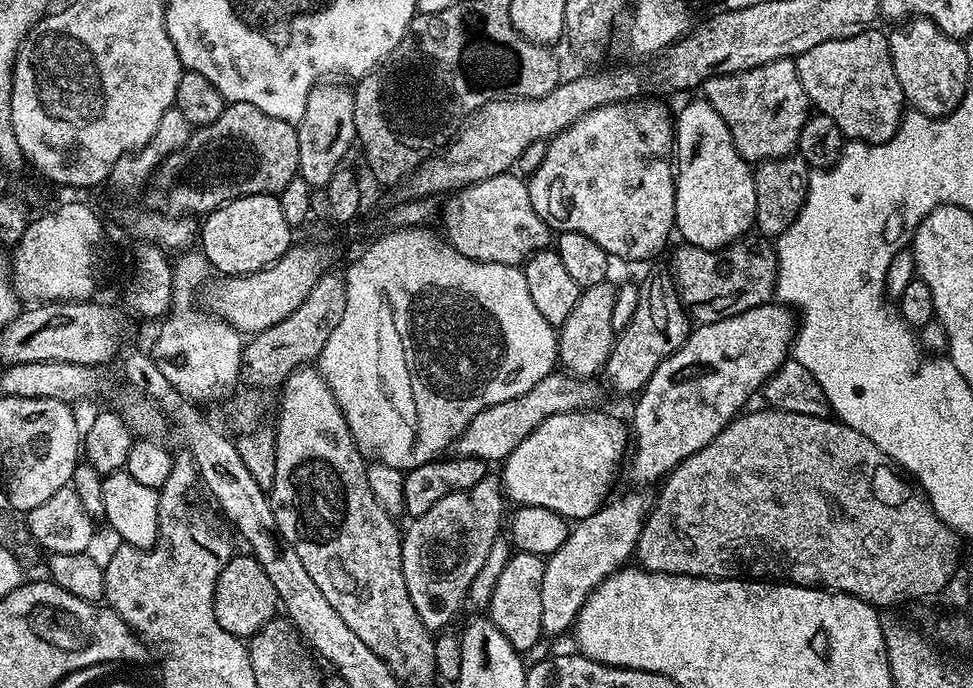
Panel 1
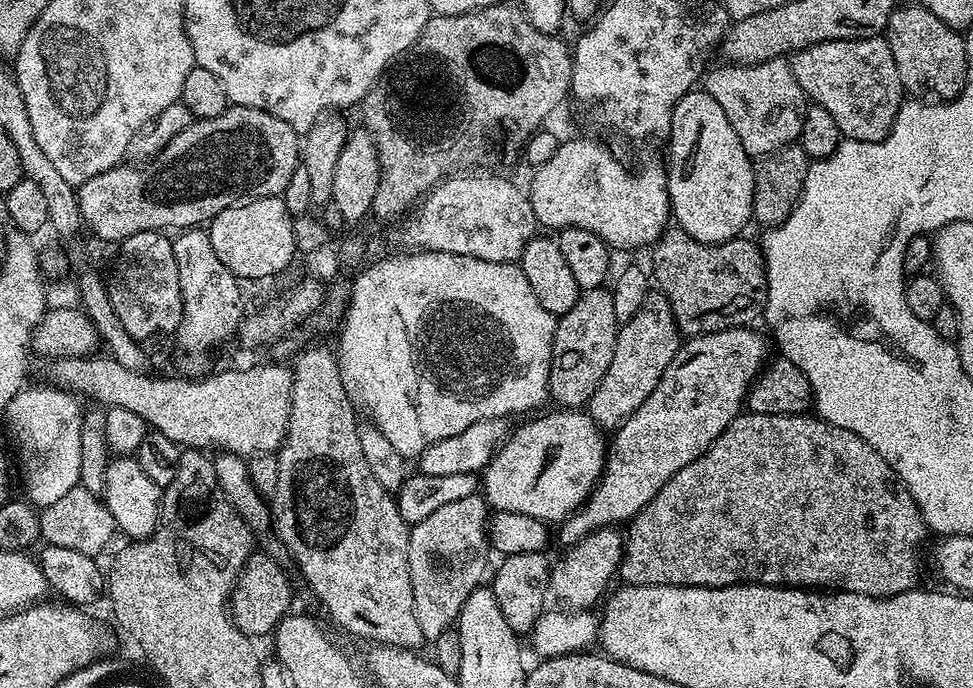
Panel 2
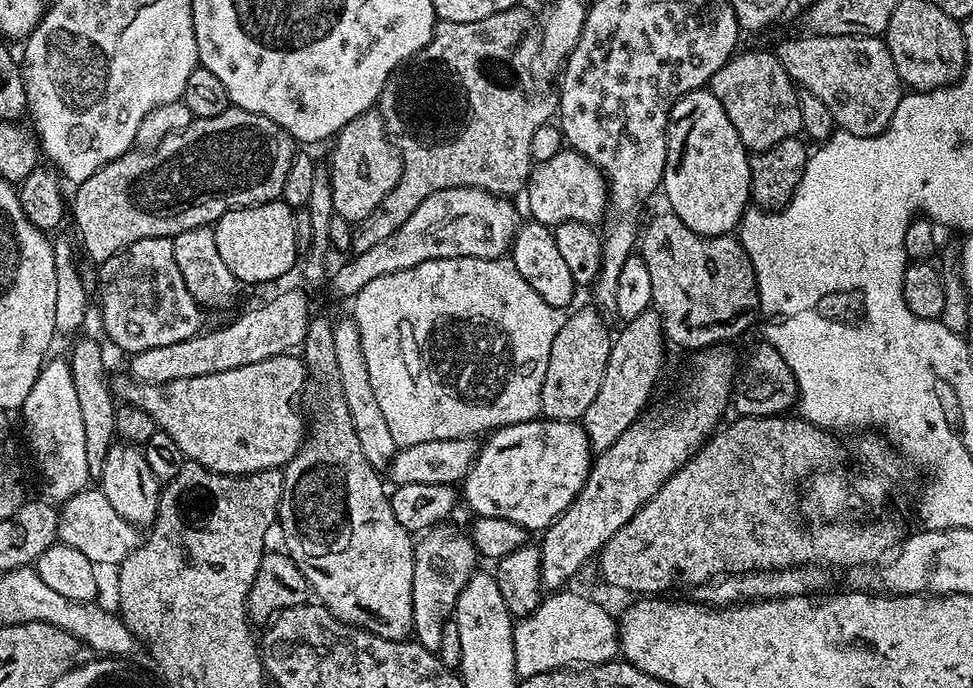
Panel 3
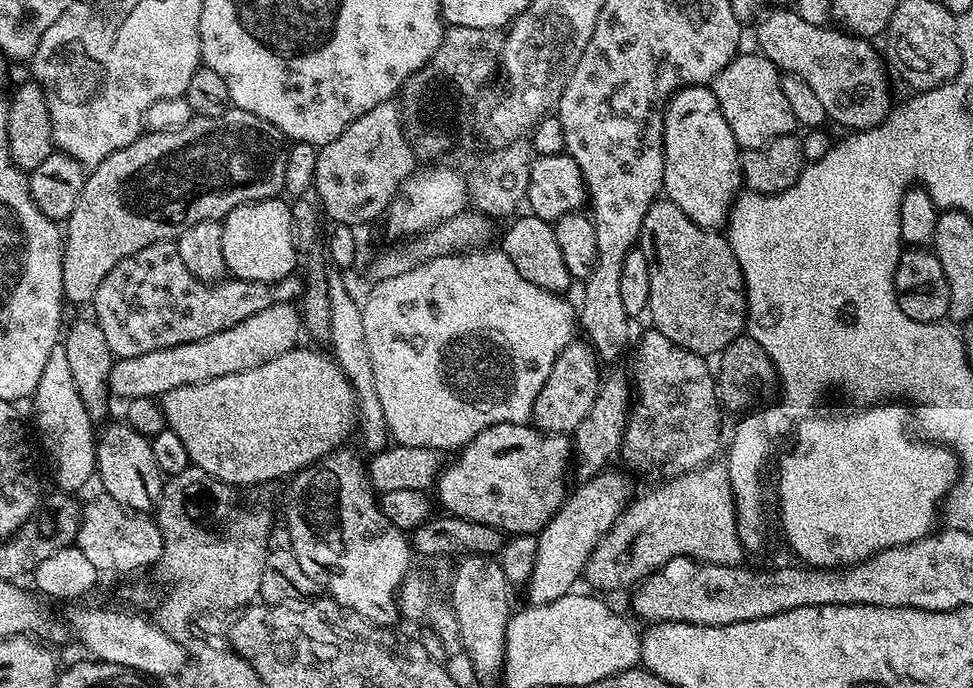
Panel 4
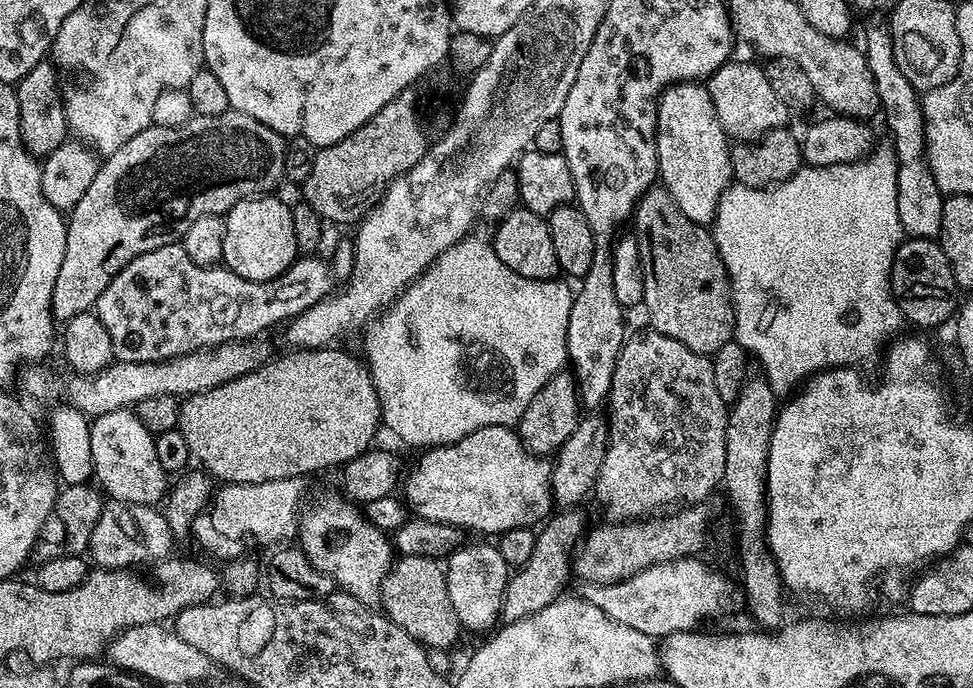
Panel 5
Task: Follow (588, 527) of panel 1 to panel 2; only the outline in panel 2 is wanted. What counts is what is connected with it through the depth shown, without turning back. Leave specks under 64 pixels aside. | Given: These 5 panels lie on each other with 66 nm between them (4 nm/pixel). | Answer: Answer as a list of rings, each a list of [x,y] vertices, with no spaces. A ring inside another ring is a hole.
[[[615,527],[600,528],[590,536],[585,536],[579,544],[571,549],[569,556],[552,564],[552,582],[550,592],[553,597],[561,600],[568,610],[588,610],[599,605],[602,597],[609,591],[608,583],[620,571],[620,559],[624,557],[625,537],[620,536]],[[608,588],[608,589],[607,589]],[[605,591],[605,592],[604,592]],[[604,592],[604,593],[603,593]],[[600,595],[601,600],[600,600]],[[600,600],[600,601],[599,601]]]

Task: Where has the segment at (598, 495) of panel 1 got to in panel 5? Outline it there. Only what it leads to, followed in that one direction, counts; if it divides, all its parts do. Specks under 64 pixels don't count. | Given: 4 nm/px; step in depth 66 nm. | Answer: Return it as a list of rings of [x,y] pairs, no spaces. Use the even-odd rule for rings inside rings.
[[[507,424],[482,426],[482,430],[474,430],[458,442],[421,451],[419,456],[420,461],[409,472],[407,469],[402,480],[402,499],[413,517],[430,522],[446,522],[461,530],[473,528],[476,532],[499,534],[539,525],[547,521],[553,511],[551,463],[535,452],[529,452],[520,441],[519,431]]]

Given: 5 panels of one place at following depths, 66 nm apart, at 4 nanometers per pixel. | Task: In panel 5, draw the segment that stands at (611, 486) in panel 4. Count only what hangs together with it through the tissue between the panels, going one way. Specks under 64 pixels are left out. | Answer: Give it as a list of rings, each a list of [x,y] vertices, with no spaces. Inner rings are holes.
[[[580,510],[557,511],[537,531],[534,554],[530,554],[530,562],[526,562],[520,568],[515,569],[508,577],[502,613],[505,621],[538,614],[538,610],[550,606],[550,602],[554,602],[565,595],[567,588],[564,587],[568,584],[568,575],[571,577],[574,572],[574,553],[577,551],[578,541],[585,535],[585,532],[584,516]]]

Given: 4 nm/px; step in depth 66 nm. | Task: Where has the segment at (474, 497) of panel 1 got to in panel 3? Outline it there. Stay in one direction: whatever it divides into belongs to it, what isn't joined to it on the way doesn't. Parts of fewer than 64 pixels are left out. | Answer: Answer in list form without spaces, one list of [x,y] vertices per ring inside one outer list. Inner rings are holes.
[[[440,526],[425,533],[415,545],[414,586],[412,587],[413,635],[424,649],[439,653],[442,630],[456,609],[458,594],[476,571],[478,553],[471,537]]]

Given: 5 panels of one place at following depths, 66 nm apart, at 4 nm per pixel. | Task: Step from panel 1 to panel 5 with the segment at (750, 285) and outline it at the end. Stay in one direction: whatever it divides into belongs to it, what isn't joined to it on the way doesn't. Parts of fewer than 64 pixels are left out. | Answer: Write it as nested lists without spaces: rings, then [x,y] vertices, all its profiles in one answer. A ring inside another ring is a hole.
[[[654,186],[643,196],[636,204],[634,213],[634,221],[636,220],[636,229],[634,235],[638,246],[640,247],[640,257],[642,258],[642,266],[644,267],[644,302],[643,311],[648,311],[648,320],[653,329],[662,334],[666,334],[670,338],[674,338],[678,342],[682,342],[686,346],[690,346],[690,350],[694,350],[698,354],[711,357],[718,350],[722,350],[722,346],[733,343],[734,333],[736,331],[736,311],[732,308],[732,284],[728,280],[728,271],[722,262],[722,258],[718,254],[718,246],[716,239],[712,237],[711,231],[703,224],[695,224],[690,222],[690,218],[686,218],[686,214],[682,214],[682,210],[678,210],[678,206],[674,202],[674,198],[663,186]]]

